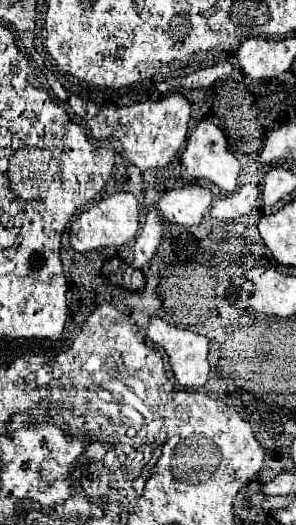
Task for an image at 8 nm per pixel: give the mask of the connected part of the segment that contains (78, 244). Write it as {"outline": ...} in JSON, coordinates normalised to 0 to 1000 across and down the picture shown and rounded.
{"outline":[[[389,368],[389,371],[334,383],[328,390],[314,390],[307,398],[280,402],[253,421],[240,421],[233,463],[267,482],[341,474],[341,470],[449,469],[463,448],[476,444],[476,436],[483,436],[483,430],[470,430],[463,379],[443,368]]]}

